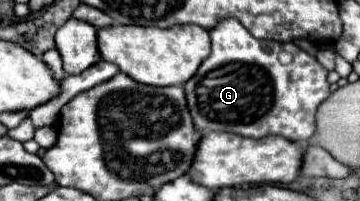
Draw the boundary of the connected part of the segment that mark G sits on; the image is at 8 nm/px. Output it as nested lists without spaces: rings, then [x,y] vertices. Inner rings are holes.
[[[224,18],[210,30],[212,52],[196,70],[196,74],[184,84],[188,110],[194,128],[200,132],[218,130],[234,132],[246,138],[266,138],[282,136],[292,142],[306,142],[314,134],[314,114],[316,108],[330,96],[330,84],[326,80],[328,70],[320,66],[314,58],[308,62],[304,50],[292,42],[274,42],[254,38],[236,18]]]

